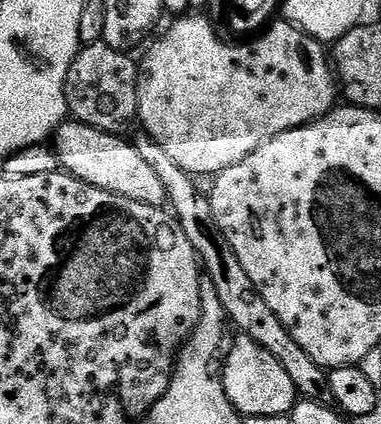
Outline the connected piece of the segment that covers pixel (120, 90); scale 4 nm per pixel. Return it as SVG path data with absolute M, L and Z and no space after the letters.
M103 42L83 46L74 62L70 80L66 83L66 109L77 122L111 133L125 132L125 127L138 117L138 72L139 64L129 54L122 54L106 47Z

